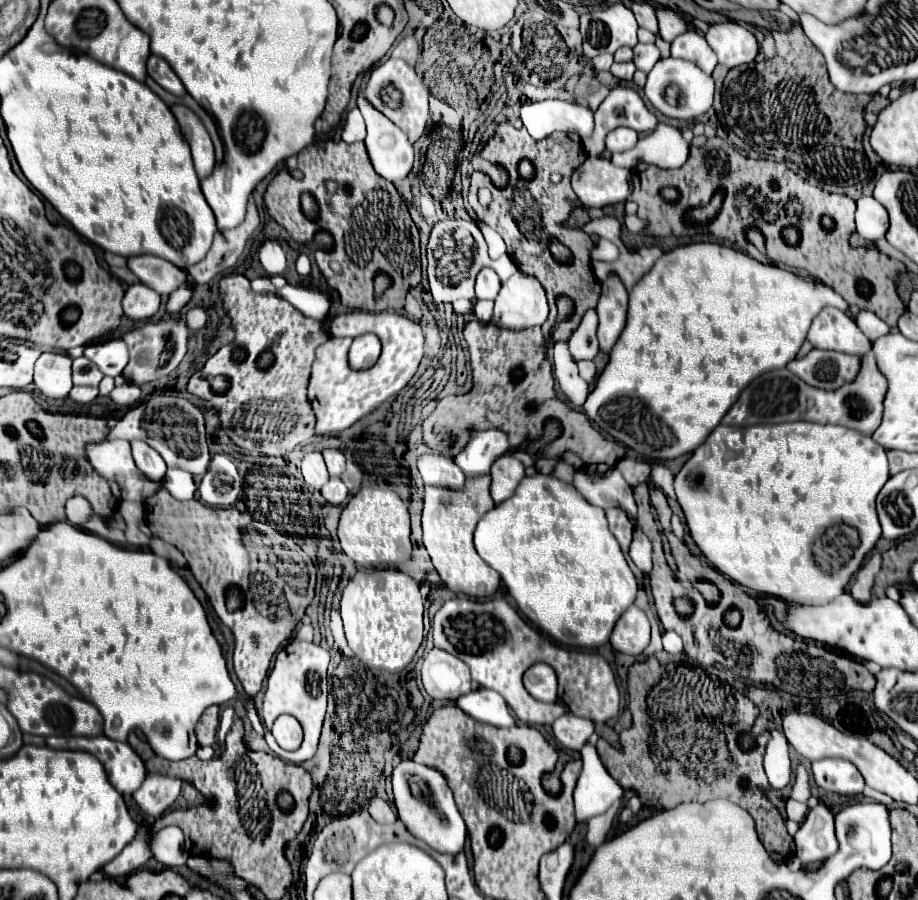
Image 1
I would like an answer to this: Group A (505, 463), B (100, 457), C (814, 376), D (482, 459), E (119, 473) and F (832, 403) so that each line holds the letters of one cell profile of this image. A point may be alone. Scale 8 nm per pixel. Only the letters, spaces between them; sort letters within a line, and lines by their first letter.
A
B E
C
D
F

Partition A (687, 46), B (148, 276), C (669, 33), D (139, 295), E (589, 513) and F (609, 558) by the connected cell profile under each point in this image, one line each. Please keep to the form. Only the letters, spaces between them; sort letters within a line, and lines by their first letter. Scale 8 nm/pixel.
A
B
C
D
E F

